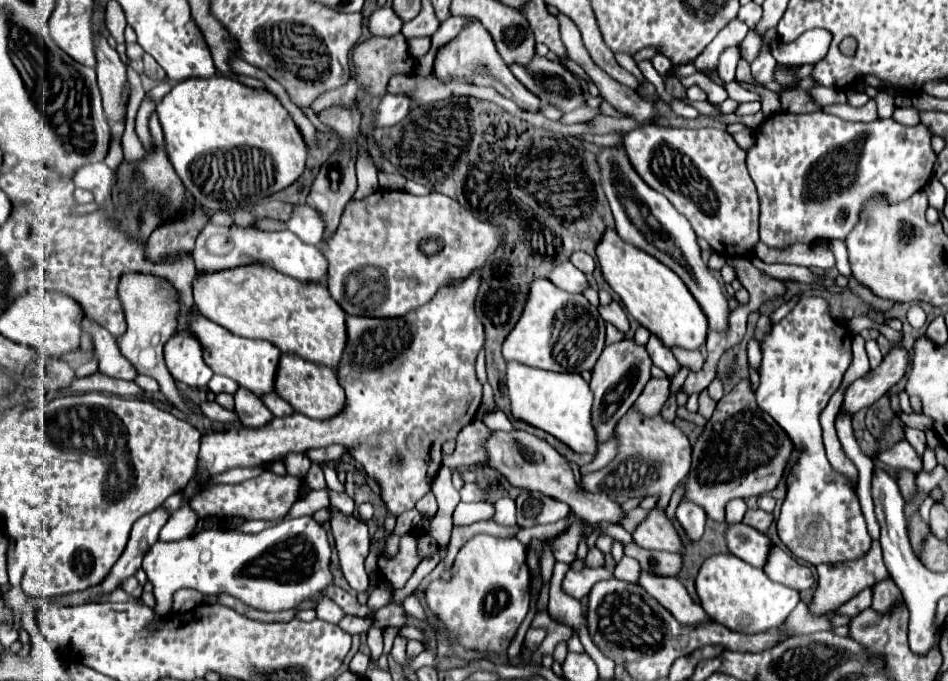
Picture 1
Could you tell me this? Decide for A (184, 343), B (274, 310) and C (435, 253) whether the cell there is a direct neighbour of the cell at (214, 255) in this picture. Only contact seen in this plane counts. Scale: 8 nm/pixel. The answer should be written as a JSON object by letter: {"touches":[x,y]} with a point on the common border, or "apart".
{"A":"apart","B":{"touches":[268,265]},"C":{"touches":[327,265]}}

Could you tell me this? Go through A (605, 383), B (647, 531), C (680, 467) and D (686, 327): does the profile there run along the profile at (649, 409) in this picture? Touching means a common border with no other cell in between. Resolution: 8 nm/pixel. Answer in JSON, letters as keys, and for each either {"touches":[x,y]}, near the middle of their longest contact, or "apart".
{"A":{"touches":[641,391]},"B":"apart","C":{"touches":[644,415]},"D":"apart"}

